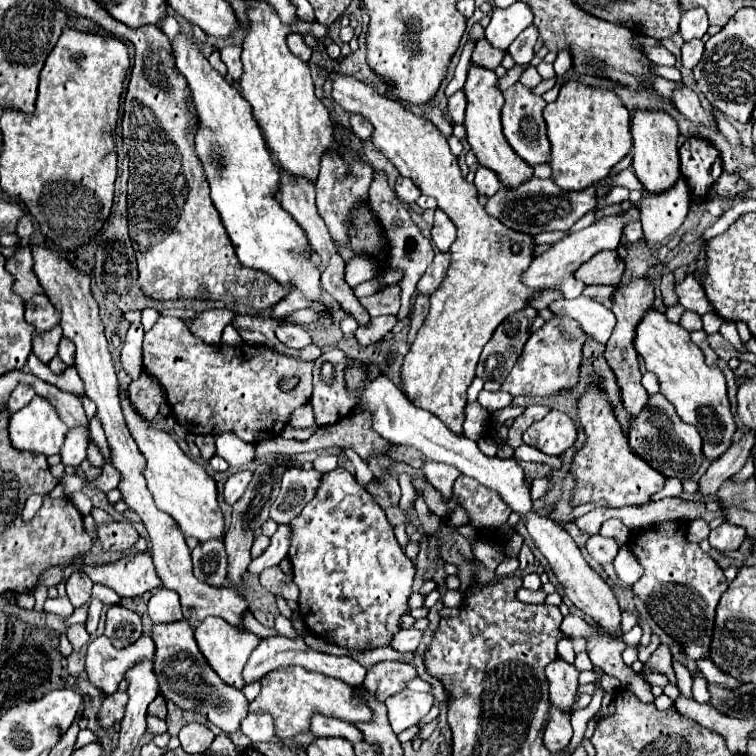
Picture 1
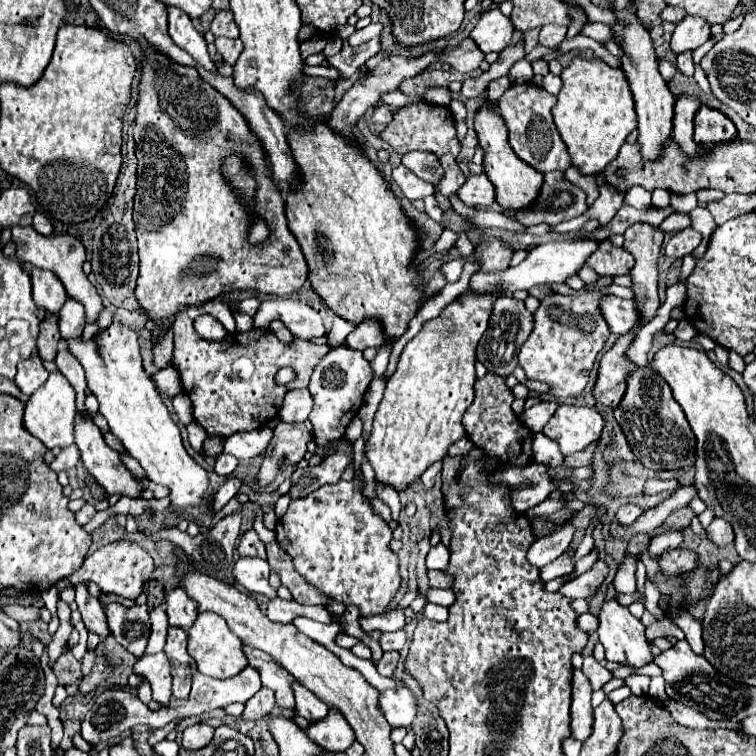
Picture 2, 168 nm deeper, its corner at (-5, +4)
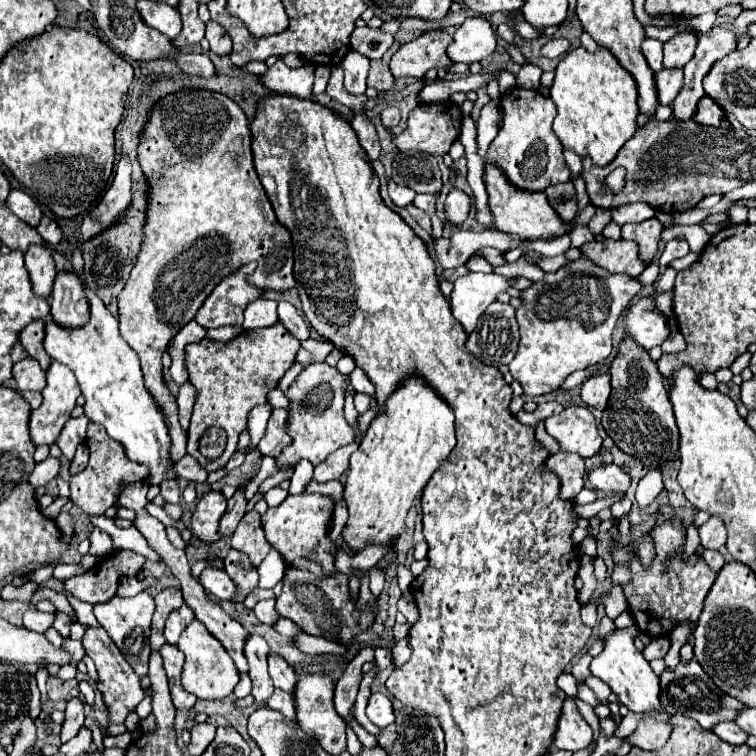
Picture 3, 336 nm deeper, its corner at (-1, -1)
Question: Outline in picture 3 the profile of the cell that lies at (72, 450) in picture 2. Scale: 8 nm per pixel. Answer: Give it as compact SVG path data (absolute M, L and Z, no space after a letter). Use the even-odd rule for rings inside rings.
M47 457L43 463L37 463L35 465L35 469L33 469L33 473L29 475L29 485L33 485L33 487L43 487L43 485L47 485L53 477L57 477L57 473L59 473L59 459L53 459L53 457Z

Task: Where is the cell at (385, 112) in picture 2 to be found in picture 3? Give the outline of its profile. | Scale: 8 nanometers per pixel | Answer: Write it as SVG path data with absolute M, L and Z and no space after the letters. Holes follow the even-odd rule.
M387 107L387 109L381 113L381 119L383 119L383 125L385 125L387 129L395 127L395 125L401 121L401 111L399 111L399 107Z

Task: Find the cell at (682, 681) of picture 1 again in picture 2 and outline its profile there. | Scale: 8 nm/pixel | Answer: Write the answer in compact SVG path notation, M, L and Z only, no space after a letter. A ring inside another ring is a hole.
M645 582L645 608L647 608L657 620L669 620L667 614L659 608L659 590L657 590L653 584L649 584L649 582Z

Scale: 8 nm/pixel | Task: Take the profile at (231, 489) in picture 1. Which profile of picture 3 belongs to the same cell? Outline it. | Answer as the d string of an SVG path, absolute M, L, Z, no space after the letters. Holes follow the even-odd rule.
M209 491L199 499L193 511L193 519L191 519L193 533L197 535L199 541L215 543L221 539L219 521L225 509L227 509L227 499L223 497L221 491Z

